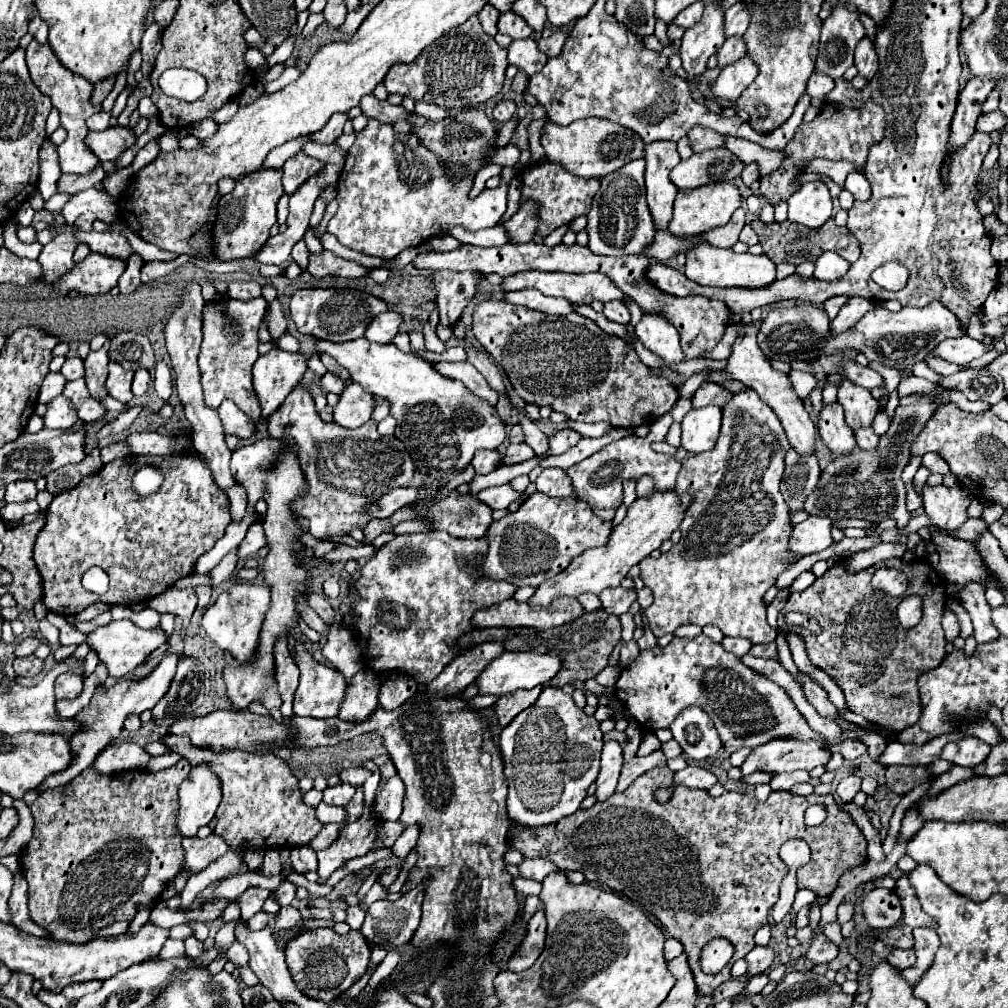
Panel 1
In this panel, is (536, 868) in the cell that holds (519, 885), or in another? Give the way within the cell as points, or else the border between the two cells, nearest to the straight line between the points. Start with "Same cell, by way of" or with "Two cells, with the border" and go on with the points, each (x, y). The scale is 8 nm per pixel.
Two cells, with the border (520, 876), (524, 877), (525, 879), (542, 882)

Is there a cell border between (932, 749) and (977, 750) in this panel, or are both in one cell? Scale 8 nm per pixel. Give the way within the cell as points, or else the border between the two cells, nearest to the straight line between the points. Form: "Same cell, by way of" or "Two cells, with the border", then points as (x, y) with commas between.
Two cells, with the border (939, 758), (942, 748), (947, 743), (949, 743), (949, 741), (961, 739), (962, 734)

